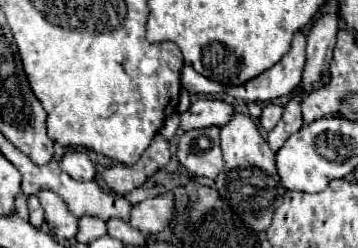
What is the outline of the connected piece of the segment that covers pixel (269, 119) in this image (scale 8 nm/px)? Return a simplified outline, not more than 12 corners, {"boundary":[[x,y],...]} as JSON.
{"boundary":[[267,104],[261,114],[261,126],[273,130],[283,116],[283,108]]}

